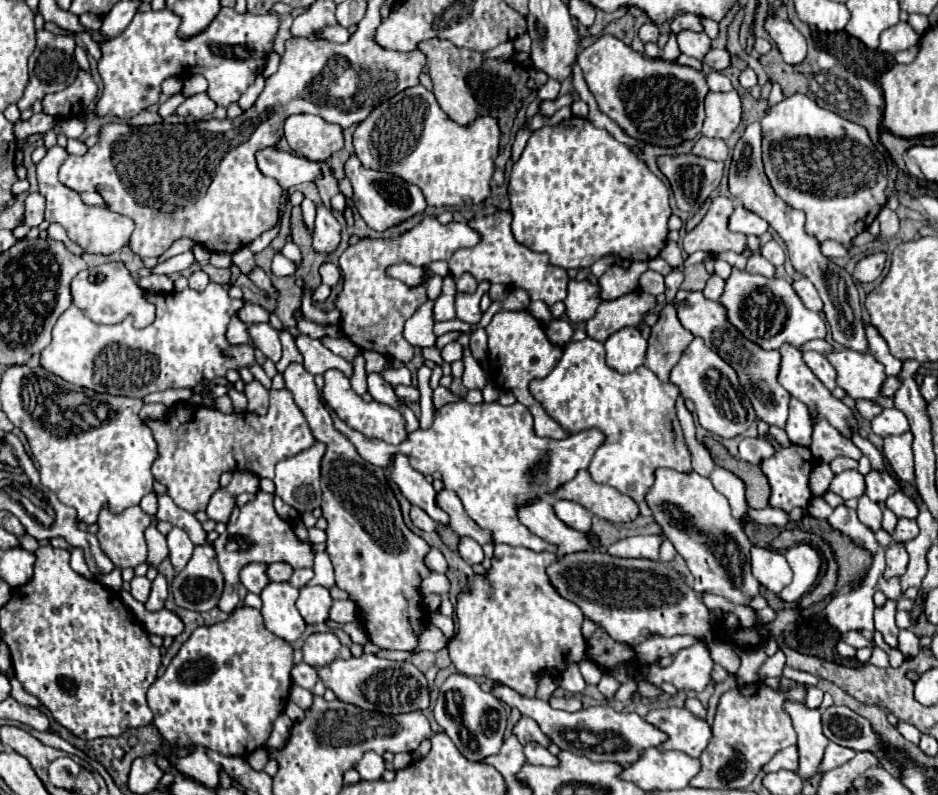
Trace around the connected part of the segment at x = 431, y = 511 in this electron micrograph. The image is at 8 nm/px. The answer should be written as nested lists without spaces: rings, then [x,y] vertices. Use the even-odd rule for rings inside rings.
[[[396,454],[394,456],[394,466],[392,466],[392,480],[400,486],[402,494],[414,504],[420,506],[430,518],[436,518],[438,512],[444,512],[436,504],[436,490],[432,484],[414,468],[410,468],[406,456]]]

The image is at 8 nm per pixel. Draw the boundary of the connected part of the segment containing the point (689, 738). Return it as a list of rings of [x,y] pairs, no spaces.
[[[656,708],[648,712],[646,720],[668,734],[668,740],[660,746],[662,750],[680,750],[698,758],[712,738],[710,724],[686,708]]]

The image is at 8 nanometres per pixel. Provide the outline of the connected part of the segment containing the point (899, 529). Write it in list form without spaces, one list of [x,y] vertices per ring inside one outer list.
[[[900,518],[892,536],[894,536],[894,542],[908,542],[908,540],[916,538],[918,536],[918,524],[916,524],[916,520]]]

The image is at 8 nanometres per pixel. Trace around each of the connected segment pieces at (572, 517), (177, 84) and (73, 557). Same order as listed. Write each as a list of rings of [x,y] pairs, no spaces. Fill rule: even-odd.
[[[556,500],[554,502],[554,512],[556,516],[570,528],[574,530],[580,530],[580,528],[591,528],[592,514],[576,504],[576,502],[570,502],[570,500]]]
[[[172,76],[172,78],[168,78],[168,80],[164,80],[164,84],[162,84],[162,88],[160,88],[166,96],[172,96],[172,94],[178,94],[180,90],[182,90],[182,80],[178,78],[178,76]]]
[[[72,548],[72,550],[70,550],[70,564],[72,564],[72,568],[74,568],[78,574],[82,574],[84,578],[92,578],[92,574],[90,574],[90,570],[88,570],[88,566],[86,566],[86,560],[84,560],[84,552],[82,552],[80,548]]]

